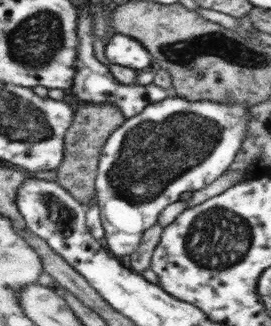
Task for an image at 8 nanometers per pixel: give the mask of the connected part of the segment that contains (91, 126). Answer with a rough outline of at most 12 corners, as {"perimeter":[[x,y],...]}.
{"perimeter":[[85,103],[64,136],[57,182],[79,203],[96,196],[102,148],[125,118]]}

